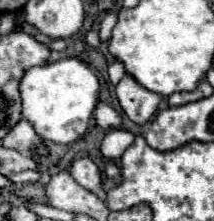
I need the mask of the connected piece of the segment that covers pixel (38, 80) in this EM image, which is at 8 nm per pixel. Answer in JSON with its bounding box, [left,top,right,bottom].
[21,58,101,144]

